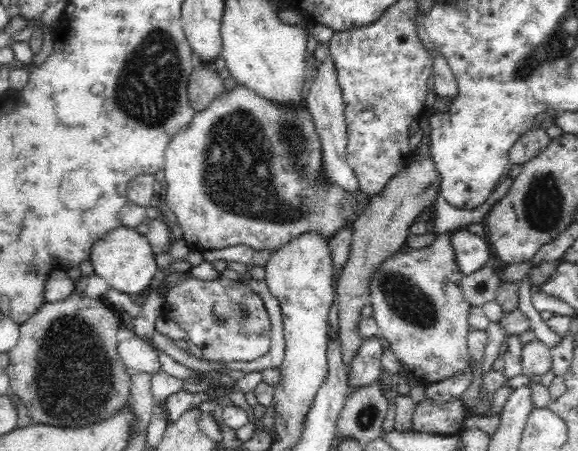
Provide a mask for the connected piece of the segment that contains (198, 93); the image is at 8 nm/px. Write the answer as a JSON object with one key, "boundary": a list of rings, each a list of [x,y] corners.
{"boundary":[[[202,65],[202,67],[194,69],[190,75],[190,81],[188,81],[190,107],[194,107],[196,113],[202,113],[204,109],[208,109],[212,105],[214,99],[218,99],[218,95],[226,93],[224,89],[226,89],[224,81],[220,79],[220,75],[216,73],[214,67]]]}

